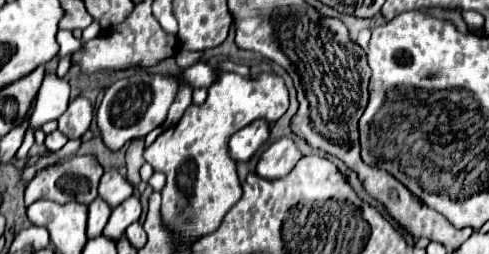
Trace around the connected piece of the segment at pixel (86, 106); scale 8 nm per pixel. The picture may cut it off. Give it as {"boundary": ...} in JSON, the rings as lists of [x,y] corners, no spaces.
{"boundary":[[[75,97],[59,117],[59,131],[69,139],[79,139],[91,125],[93,105],[87,97]]]}

